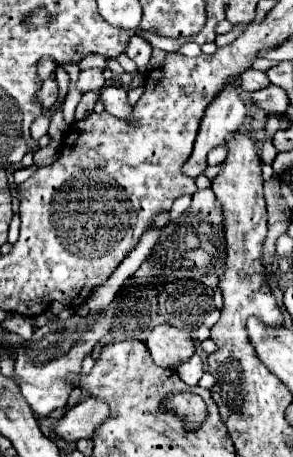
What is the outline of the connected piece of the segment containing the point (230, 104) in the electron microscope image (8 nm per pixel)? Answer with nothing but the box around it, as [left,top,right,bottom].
[181,85,245,179]

